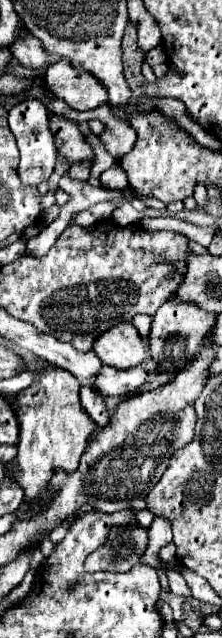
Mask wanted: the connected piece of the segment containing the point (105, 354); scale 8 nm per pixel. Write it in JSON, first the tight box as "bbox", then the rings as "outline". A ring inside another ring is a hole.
{"bbox":[92,322,146,370],"outline":[[[132,322],[118,324],[108,332],[100,334],[92,350],[106,366],[122,370],[138,366],[146,358],[146,344],[142,342]]]}

